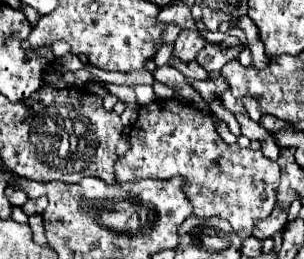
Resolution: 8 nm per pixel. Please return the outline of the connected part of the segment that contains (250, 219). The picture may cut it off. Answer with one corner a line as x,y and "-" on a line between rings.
152,101
138,111
138,119
130,131
130,149
116,161
116,181
124,183
130,179
170,179
174,175
186,179
184,191
194,207
194,215
222,217
230,221
240,239
250,237
256,221
266,219
272,213
272,207
276,203
276,189
280,183
280,167
276,161
264,157
262,151
242,149
240,145
226,145
216,131
214,119
190,107
188,101

